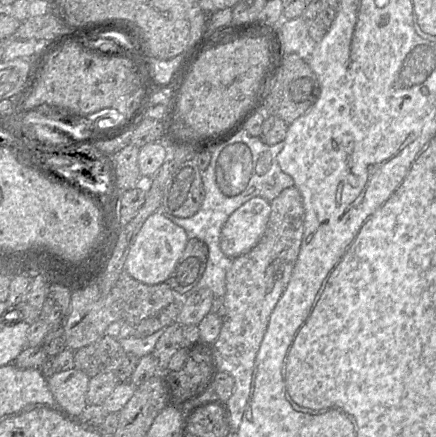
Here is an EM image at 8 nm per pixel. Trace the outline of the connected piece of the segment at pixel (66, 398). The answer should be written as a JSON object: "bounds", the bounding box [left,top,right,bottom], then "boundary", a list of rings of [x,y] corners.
{"bounds":[47,368,90,416],"boundary":[[[75,368],[57,371],[47,380],[57,404],[71,416],[80,416],[88,405],[87,391],[90,377],[87,372]]]}

